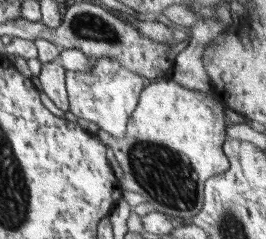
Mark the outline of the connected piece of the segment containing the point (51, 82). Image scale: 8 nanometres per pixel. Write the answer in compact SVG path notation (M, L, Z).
M58 60L43 64L38 79L42 92L62 111L68 112L69 98L65 86L65 68Z

